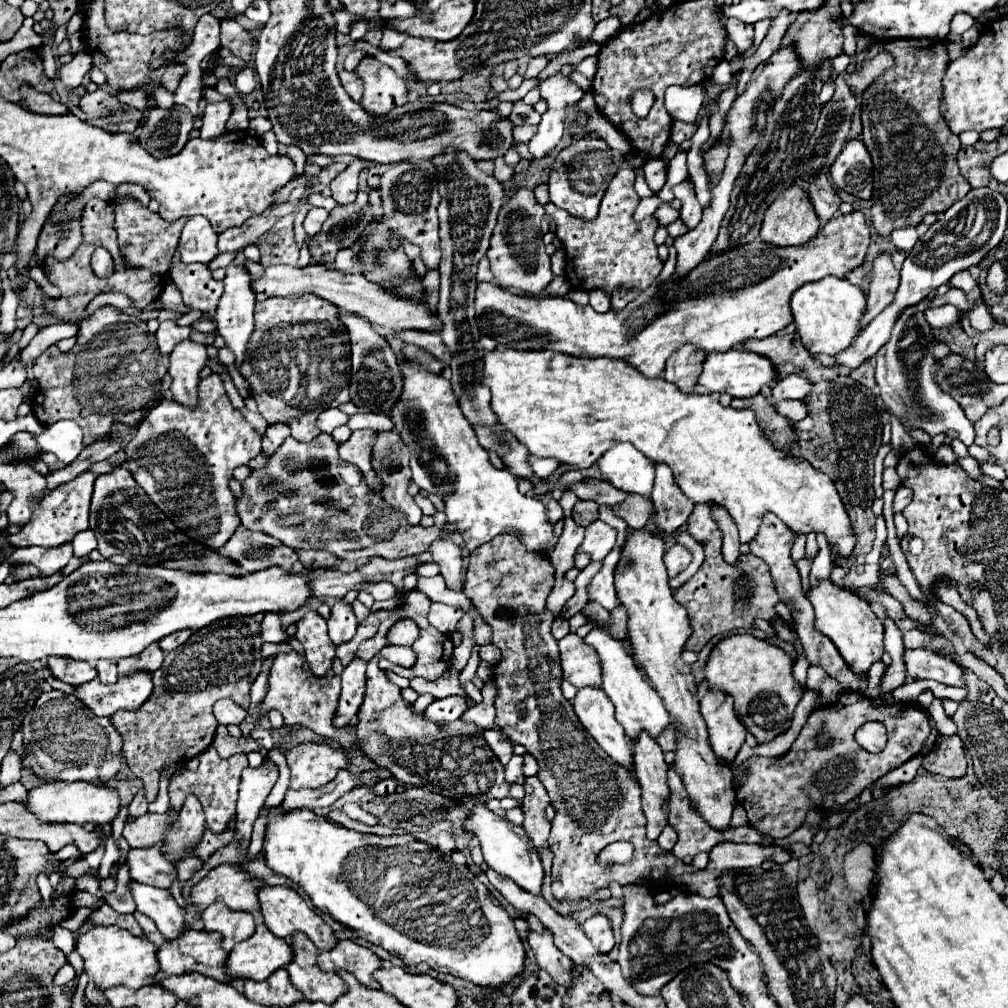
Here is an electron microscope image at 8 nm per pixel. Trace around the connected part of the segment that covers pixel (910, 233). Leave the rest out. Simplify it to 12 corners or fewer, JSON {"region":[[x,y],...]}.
{"region":[[912,226],[892,230],[890,240],[900,252],[910,252],[918,242]]}

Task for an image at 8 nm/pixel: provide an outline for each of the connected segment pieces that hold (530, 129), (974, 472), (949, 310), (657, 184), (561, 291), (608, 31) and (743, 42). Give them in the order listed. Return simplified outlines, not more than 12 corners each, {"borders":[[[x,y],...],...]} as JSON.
{"borders":[[[536,126],[515,127],[515,142],[528,144],[537,132]],[[972,456],[958,458],[958,464],[972,476],[982,476],[980,464]],[[956,306],[926,308],[932,328],[944,328],[958,322]],[[664,160],[644,164],[650,190],[656,194],[666,184]],[[554,276],[546,294],[566,296],[570,282],[566,276]],[[611,15],[596,24],[590,40],[603,45],[620,30]],[[726,18],[726,32],[738,52],[754,44],[754,26]]]}

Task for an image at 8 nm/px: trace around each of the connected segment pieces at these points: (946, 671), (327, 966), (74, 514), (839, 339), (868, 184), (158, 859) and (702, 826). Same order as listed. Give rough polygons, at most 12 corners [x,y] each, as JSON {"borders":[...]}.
{"borders":[[[906,648],[912,680],[964,686],[962,668],[926,648]],[[352,940],[320,952],[326,972],[346,970],[364,986],[378,988],[382,960]],[[96,476],[48,492],[14,548],[56,548],[88,530]],[[826,276],[792,296],[810,354],[836,356],[860,332],[866,294]],[[850,140],[830,168],[834,184],[862,200],[872,196],[872,160]],[[158,848],[130,850],[132,880],[170,890],[178,878]],[[670,768],[670,826],[680,860],[710,852],[724,832],[694,810],[680,774]]]}

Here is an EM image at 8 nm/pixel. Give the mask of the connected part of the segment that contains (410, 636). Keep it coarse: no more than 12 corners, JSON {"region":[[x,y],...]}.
{"region":[[399,620],[388,632],[392,644],[412,646],[420,630],[416,622]]}

